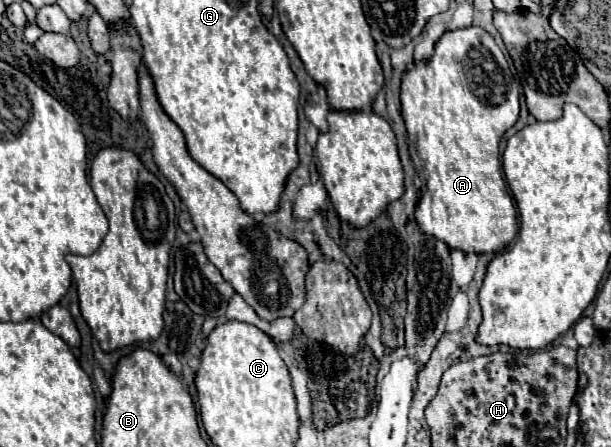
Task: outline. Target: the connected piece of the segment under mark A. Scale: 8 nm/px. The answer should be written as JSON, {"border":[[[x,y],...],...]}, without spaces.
{"border":[[[479,26],[443,34],[435,44],[433,56],[425,64],[415,64],[405,72],[401,114],[407,126],[409,154],[423,182],[415,210],[419,230],[445,242],[451,250],[473,254],[501,252],[517,234],[517,210],[501,174],[499,142],[519,118],[519,88],[493,36]]]}

